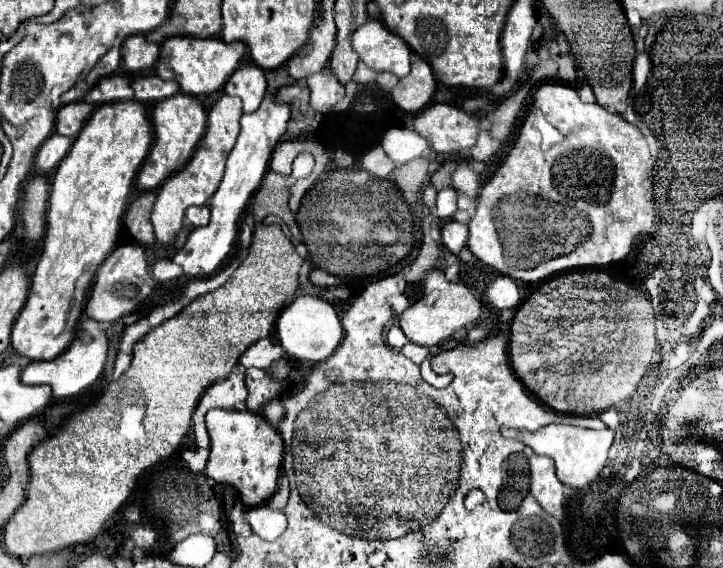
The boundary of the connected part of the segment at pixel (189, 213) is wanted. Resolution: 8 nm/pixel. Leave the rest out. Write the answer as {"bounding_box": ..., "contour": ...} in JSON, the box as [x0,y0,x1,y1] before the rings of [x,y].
{"bounding_box":[186,206,210,226],"contour":[[[190,206],[186,210],[186,218],[190,220],[192,226],[206,226],[210,220],[210,210],[208,206]]]}

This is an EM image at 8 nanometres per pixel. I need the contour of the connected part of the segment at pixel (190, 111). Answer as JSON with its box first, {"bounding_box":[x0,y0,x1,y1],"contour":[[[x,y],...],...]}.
{"bounding_box":[138,92,206,190],"contour":[[[178,92],[168,100],[160,100],[152,110],[152,126],[154,126],[154,146],[148,154],[146,162],[138,174],[138,188],[140,190],[156,190],[170,174],[184,168],[190,160],[198,140],[206,132],[206,112],[196,96],[188,96]]]}

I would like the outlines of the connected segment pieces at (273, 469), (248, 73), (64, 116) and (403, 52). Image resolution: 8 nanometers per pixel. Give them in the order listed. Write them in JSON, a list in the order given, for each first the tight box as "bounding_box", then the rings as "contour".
[{"bounding_box":[206,408,284,506],"contour":[[[214,408],[206,414],[206,426],[210,434],[210,458],[206,464],[206,476],[220,484],[234,486],[246,506],[260,506],[268,502],[276,492],[284,456],[284,444],[278,430],[250,410],[240,412],[220,408]]]},{"bounding_box":[224,64,266,112],"contour":[[[242,64],[228,78],[224,92],[230,96],[240,96],[244,102],[244,112],[258,110],[264,94],[266,94],[266,76],[264,70],[256,64]]]},{"bounding_box":[56,100,94,138],"contour":[[[82,100],[62,106],[56,116],[56,132],[68,138],[76,138],[92,112],[94,112],[94,106]]]},{"bounding_box":[352,20,410,78],"contour":[[[368,20],[366,24],[362,24],[356,32],[354,32],[354,42],[352,42],[356,54],[360,56],[360,60],[376,70],[376,72],[392,72],[398,78],[404,78],[410,72],[410,48],[408,44],[404,44],[404,40],[400,40],[400,36],[392,34],[384,24],[380,24],[378,20]]]}]

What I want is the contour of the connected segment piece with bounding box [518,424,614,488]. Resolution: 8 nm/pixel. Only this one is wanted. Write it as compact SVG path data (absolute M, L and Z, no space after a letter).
M548 424L536 432L518 432L518 440L530 446L536 454L550 456L556 462L556 474L562 484L572 488L584 488L594 478L598 478L600 470L608 460L608 448L614 440L612 430L588 430L578 426L564 426L564 424Z

